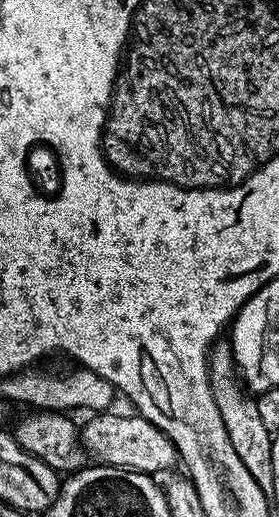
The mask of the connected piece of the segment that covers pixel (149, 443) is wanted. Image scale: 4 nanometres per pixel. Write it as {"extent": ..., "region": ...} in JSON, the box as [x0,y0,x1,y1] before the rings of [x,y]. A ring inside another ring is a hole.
{"extent":[80,412,177,476],"region":[[[96,412],[80,430],[81,443],[97,463],[105,466],[120,466],[123,470],[136,470],[149,476],[163,475],[177,465],[176,445],[163,434],[153,422],[132,414],[108,414]]]}

